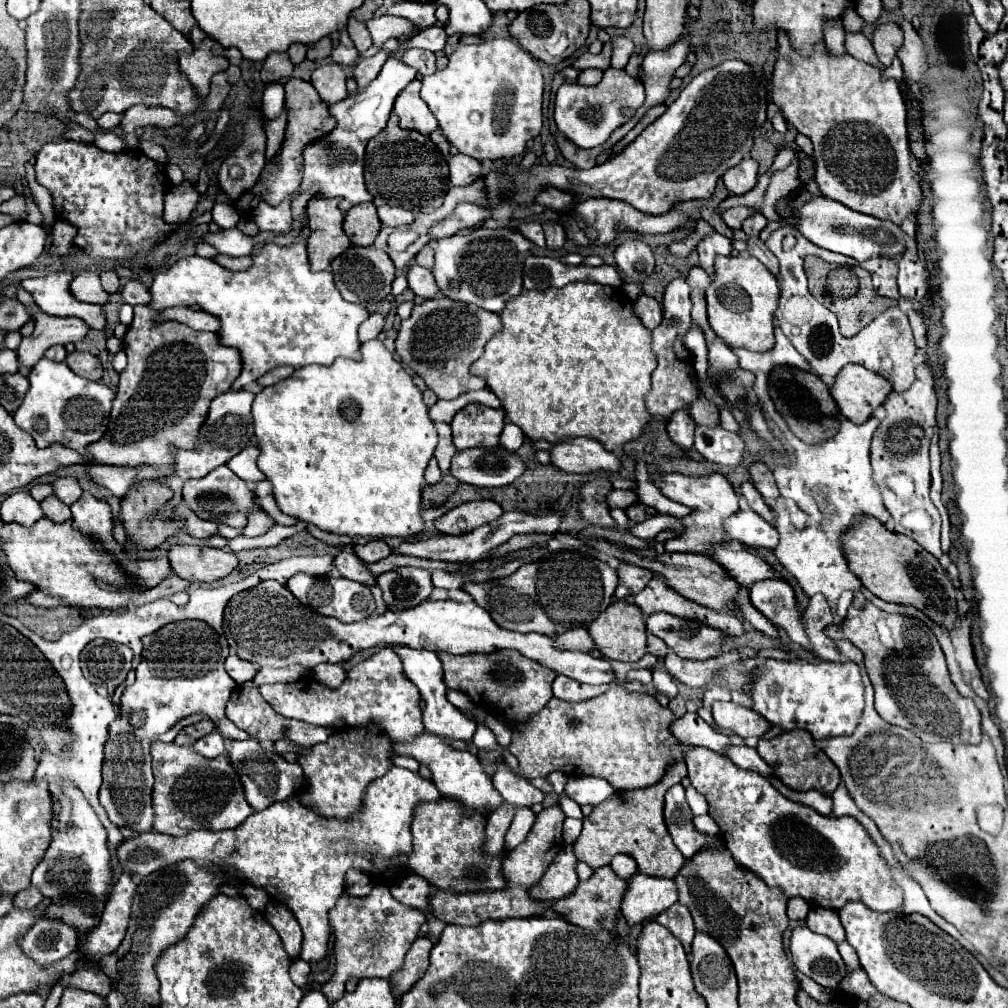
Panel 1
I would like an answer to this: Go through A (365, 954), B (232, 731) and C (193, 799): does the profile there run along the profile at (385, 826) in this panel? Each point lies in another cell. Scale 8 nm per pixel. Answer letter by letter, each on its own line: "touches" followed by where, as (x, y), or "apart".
A: touches (328, 913)
B: touches (277, 801)
C: touches (200, 829)

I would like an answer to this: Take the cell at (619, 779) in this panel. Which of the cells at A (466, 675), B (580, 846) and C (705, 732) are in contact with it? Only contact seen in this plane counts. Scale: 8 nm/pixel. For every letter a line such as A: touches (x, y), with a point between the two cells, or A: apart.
A: touches (534, 713)
B: touches (655, 783)
C: touches (675, 736)

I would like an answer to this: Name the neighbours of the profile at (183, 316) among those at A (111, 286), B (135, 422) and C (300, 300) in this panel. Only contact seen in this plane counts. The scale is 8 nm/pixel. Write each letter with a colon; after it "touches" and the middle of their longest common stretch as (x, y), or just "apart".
A: apart
B: touches (184, 324)
C: touches (215, 317)

